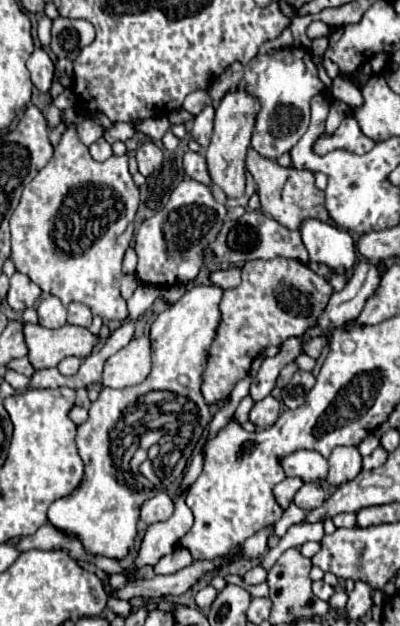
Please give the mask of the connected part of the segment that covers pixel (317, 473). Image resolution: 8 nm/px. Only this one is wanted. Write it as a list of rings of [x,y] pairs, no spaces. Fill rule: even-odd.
[[[297,450],[281,458],[281,466],[287,476],[299,476],[305,482],[317,482],[327,476],[327,460],[311,450]]]

